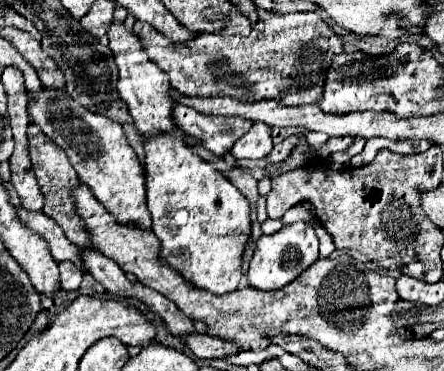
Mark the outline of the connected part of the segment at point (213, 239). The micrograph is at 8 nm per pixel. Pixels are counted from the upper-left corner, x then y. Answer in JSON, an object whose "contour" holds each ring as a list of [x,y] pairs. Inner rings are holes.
{"contour":[[[112,23],[108,31],[108,39],[110,39],[108,47],[120,71],[120,79],[118,79],[120,99],[128,105],[128,111],[134,119],[138,133],[142,133],[142,137],[146,139],[144,151],[146,151],[148,211],[152,215],[152,231],[160,241],[160,261],[180,271],[182,277],[196,289],[214,295],[234,291],[242,277],[242,253],[246,249],[246,243],[250,239],[250,229],[252,229],[250,205],[246,197],[220,171],[216,171],[198,153],[194,153],[192,147],[188,147],[182,141],[184,133],[178,131],[178,127],[172,123],[170,117],[174,105],[174,101],[168,95],[170,81],[164,75],[164,71],[158,69],[158,65],[146,57],[134,31],[124,29],[122,23]]]}

